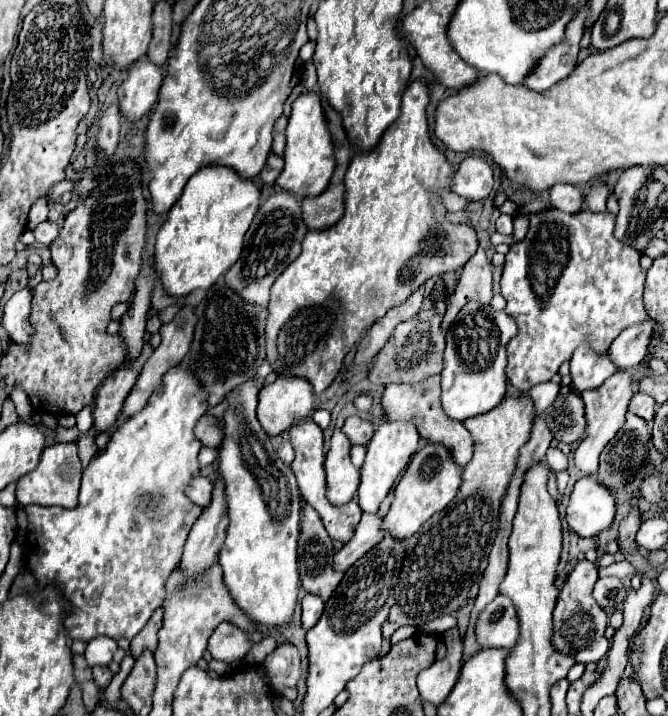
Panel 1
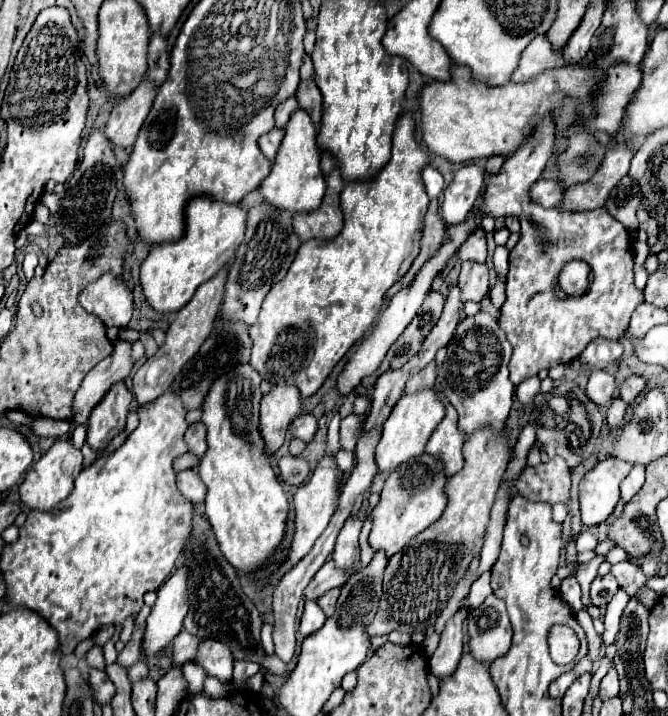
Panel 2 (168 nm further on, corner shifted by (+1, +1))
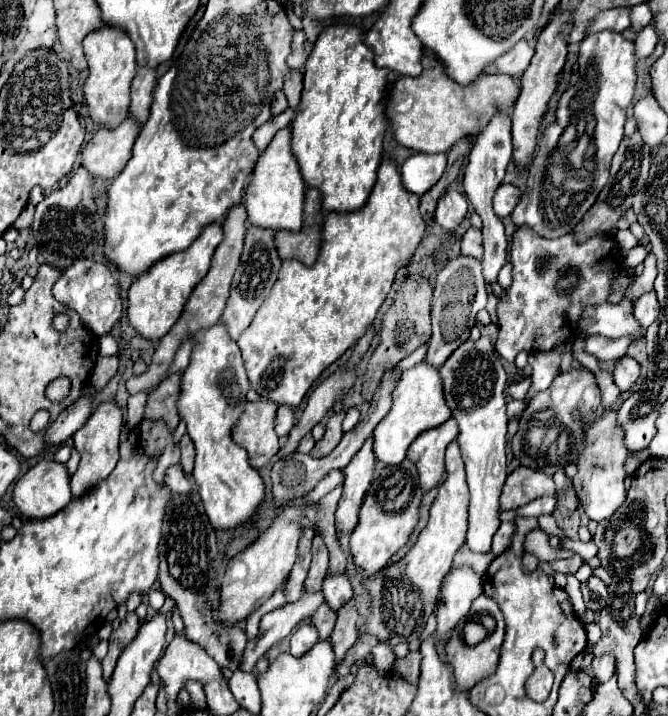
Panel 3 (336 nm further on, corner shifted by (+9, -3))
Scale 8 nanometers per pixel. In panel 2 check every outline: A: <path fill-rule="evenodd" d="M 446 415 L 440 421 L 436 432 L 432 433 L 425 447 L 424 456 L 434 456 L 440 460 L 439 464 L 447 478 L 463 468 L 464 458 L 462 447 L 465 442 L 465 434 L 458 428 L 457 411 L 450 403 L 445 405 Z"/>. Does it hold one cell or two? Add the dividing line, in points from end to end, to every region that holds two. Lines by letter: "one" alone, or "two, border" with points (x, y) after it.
A: one

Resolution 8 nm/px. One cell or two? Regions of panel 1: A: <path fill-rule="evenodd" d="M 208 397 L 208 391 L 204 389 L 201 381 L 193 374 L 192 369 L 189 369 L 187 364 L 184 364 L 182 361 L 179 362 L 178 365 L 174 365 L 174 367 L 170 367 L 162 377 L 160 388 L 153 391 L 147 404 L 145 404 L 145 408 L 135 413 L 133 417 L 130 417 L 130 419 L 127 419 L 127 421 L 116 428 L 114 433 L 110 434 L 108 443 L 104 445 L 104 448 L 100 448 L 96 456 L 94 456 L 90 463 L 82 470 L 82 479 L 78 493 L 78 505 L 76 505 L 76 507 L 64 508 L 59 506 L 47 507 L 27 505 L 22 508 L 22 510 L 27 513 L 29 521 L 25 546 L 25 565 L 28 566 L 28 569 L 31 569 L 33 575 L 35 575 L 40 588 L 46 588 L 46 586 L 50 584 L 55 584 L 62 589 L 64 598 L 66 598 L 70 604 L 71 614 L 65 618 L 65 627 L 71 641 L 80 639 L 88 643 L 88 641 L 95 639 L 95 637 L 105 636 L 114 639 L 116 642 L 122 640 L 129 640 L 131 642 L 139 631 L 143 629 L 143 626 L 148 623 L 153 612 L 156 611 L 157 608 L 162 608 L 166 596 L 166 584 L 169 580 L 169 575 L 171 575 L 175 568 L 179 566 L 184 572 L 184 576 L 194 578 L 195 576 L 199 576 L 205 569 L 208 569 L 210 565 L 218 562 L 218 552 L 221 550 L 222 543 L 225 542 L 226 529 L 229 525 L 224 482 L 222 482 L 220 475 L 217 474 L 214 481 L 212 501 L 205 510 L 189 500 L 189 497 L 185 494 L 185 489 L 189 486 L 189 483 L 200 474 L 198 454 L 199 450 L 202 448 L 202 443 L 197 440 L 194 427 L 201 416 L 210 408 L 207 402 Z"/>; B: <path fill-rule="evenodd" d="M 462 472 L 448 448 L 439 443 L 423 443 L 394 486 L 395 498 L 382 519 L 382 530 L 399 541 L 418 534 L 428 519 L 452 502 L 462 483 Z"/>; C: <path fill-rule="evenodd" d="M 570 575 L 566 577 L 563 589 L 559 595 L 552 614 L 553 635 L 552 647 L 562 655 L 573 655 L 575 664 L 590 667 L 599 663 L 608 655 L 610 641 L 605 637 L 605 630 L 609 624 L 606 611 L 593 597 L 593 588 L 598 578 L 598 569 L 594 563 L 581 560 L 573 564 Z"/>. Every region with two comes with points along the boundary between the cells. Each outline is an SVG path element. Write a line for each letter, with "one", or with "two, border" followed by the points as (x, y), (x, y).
A: two, border (204, 510), (188, 530), (179, 566)
B: one
C: one

